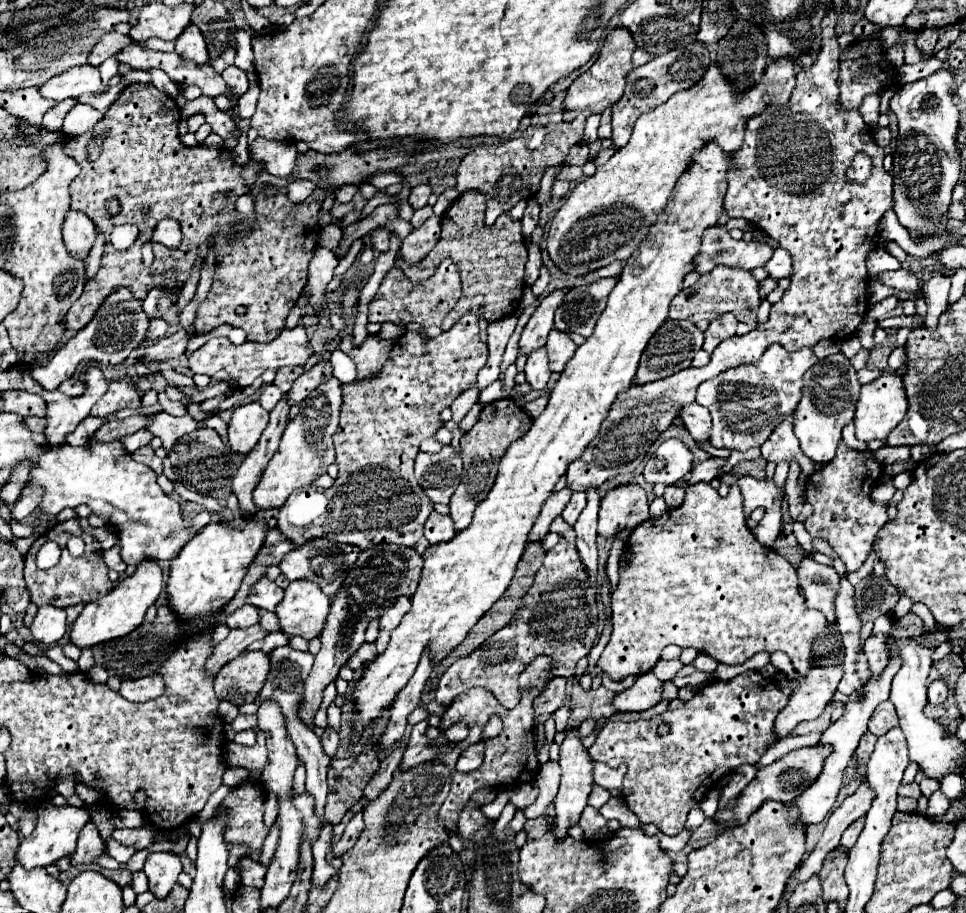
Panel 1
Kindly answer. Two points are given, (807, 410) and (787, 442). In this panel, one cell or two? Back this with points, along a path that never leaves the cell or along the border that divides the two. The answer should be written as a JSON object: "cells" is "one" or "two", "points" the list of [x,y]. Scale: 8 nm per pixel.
{"cells":"two","points":[[795,411],[795,425],[793,427],[799,440],[800,448],[808,458],[817,462],[818,466]]}

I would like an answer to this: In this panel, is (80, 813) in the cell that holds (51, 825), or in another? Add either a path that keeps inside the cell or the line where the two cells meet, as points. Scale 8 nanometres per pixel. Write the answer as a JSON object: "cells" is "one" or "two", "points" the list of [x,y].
{"cells":"one","points":[[65,817]]}

